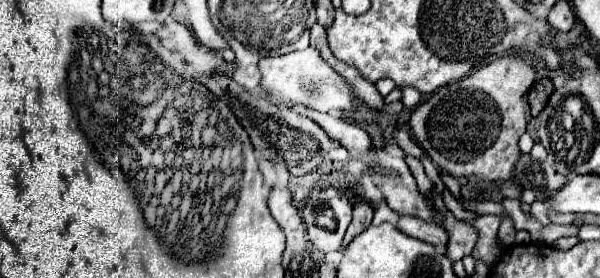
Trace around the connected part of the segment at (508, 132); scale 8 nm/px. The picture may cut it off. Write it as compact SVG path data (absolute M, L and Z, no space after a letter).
M502 57L472 75L436 91L410 115L410 129L422 151L452 177L480 177L484 181L510 179L520 155L518 139L526 131L528 89L534 69L528 59Z

